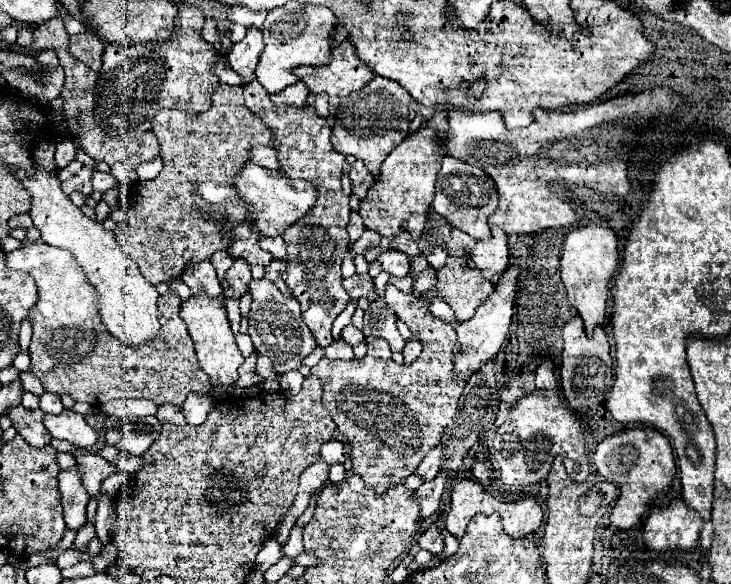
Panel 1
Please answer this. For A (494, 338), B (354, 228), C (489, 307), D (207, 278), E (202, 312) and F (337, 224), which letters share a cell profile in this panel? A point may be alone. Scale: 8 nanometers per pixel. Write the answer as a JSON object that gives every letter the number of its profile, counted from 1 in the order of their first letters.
{"A":1,"B":2,"C":1,"D":3,"E":4,"F":5}

